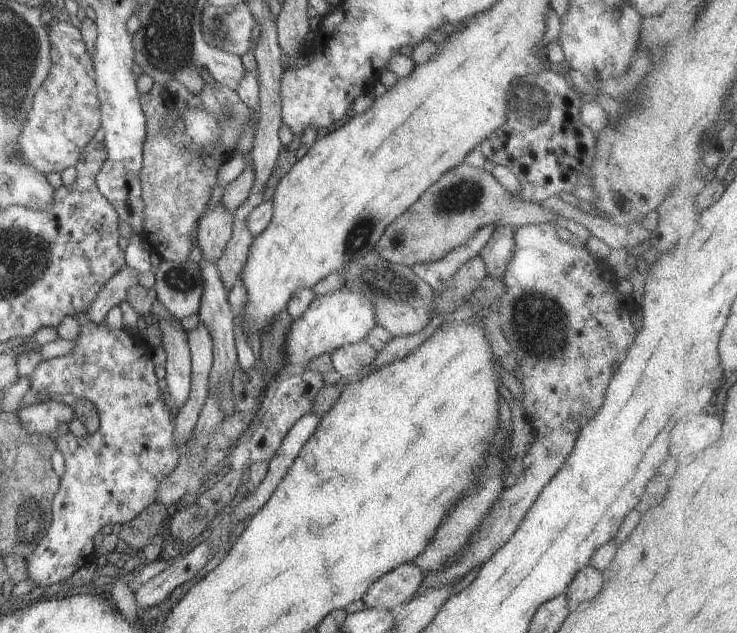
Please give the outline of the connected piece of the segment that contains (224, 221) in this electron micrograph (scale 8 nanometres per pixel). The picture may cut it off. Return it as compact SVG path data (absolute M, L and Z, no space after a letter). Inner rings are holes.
M221 201L219 203L204 212L204 215L200 218L198 242L196 244L202 251L202 257L214 263L224 254L224 248L230 241L234 230L234 212L228 212L228 208L224 208Z

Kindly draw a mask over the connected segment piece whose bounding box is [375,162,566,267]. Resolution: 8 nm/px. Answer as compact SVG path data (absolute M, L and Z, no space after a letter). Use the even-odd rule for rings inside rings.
M465 162L460 163L452 170L447 170L428 190L424 191L413 206L410 206L404 214L386 228L382 238L376 244L375 252L388 262L410 267L418 262L432 262L446 256L454 248L466 244L466 240L472 238L482 226L488 226L492 222L494 224L498 222L498 227L506 225L519 227L556 222L558 217L566 220L566 217L553 209L546 208L543 203L516 202L510 198L510 194L511 192L500 185L492 173L484 167L476 168Z

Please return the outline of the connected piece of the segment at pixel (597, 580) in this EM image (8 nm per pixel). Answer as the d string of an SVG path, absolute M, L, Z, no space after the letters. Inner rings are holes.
M592 565L585 566L582 570L579 570L565 590L570 602L570 608L573 609L577 604L597 595L602 585L603 574Z

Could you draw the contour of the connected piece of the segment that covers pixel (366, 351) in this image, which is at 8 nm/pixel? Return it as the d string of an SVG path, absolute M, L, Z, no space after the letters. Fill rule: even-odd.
M368 342L339 347L331 355L332 368L341 378L356 379L364 370L374 366L378 352Z

